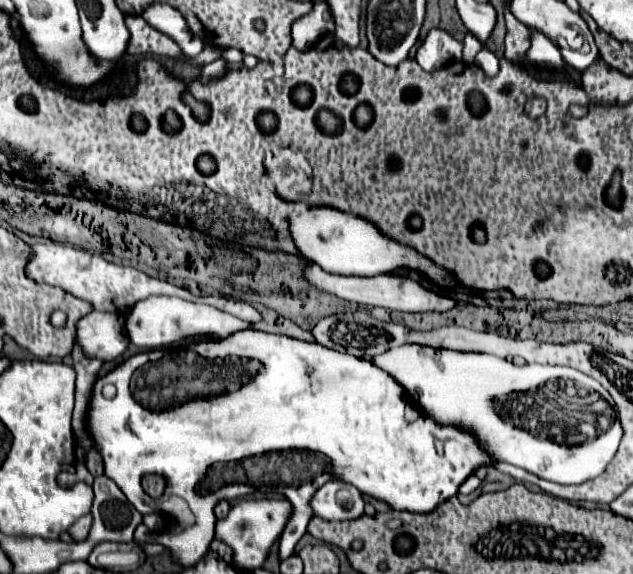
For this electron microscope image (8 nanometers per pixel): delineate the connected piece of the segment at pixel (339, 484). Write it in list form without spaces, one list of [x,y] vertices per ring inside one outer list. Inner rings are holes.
[[[327,481],[327,485],[315,493],[311,507],[313,513],[323,519],[345,521],[361,517],[365,501],[355,485],[343,481]]]

